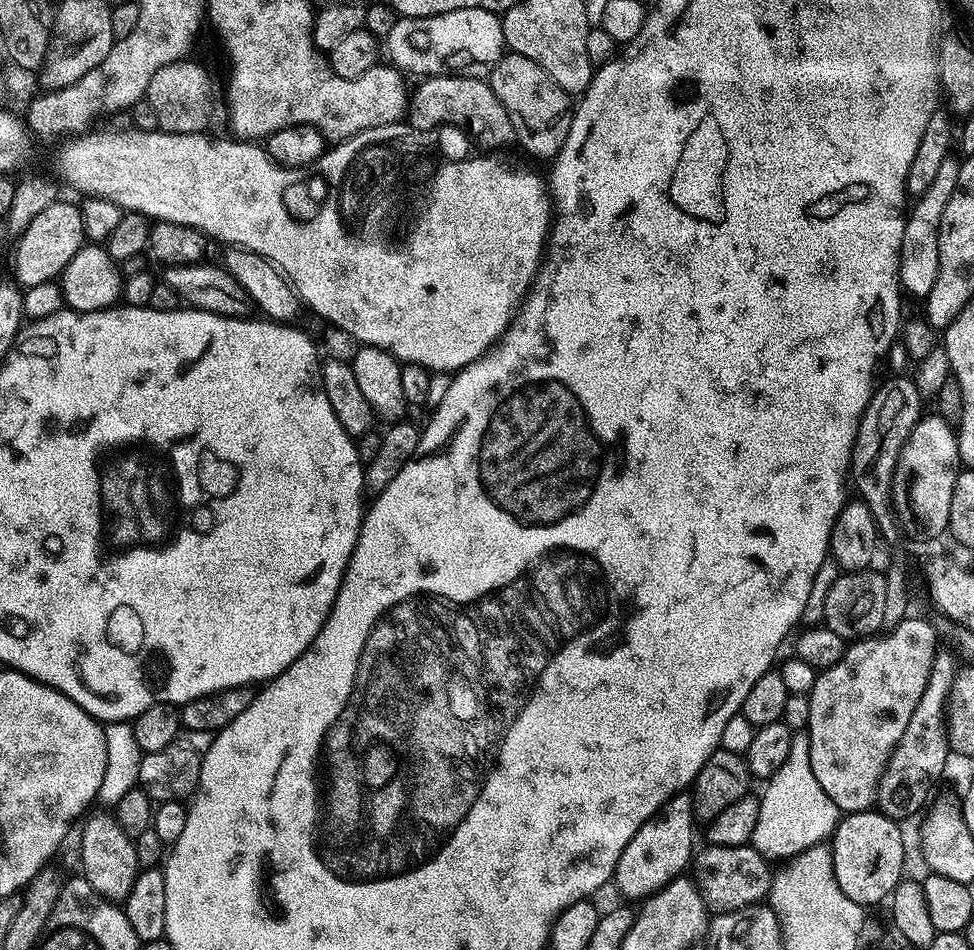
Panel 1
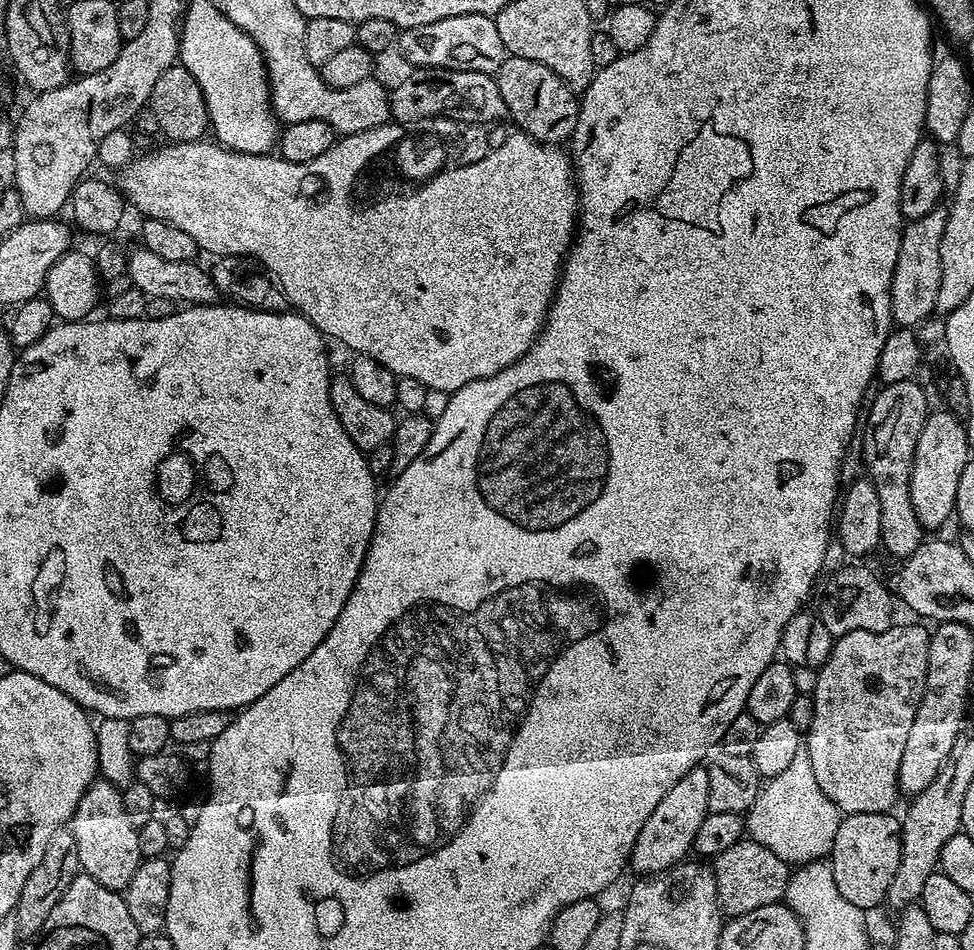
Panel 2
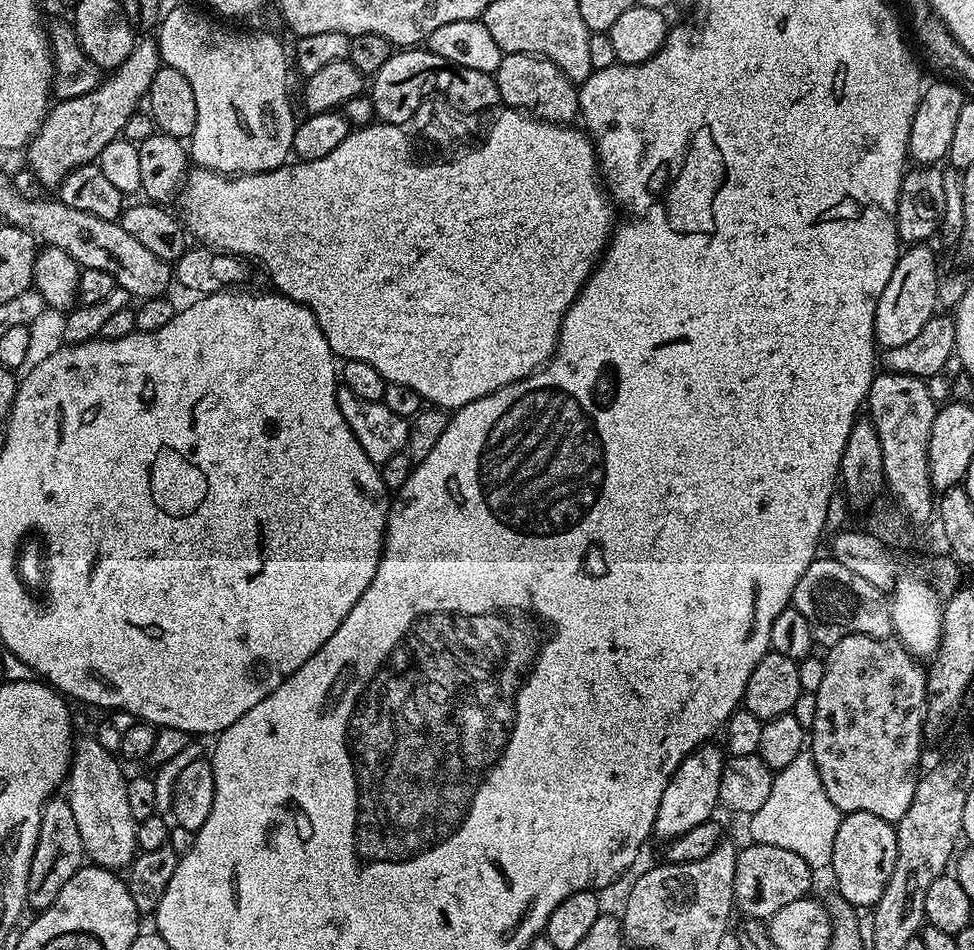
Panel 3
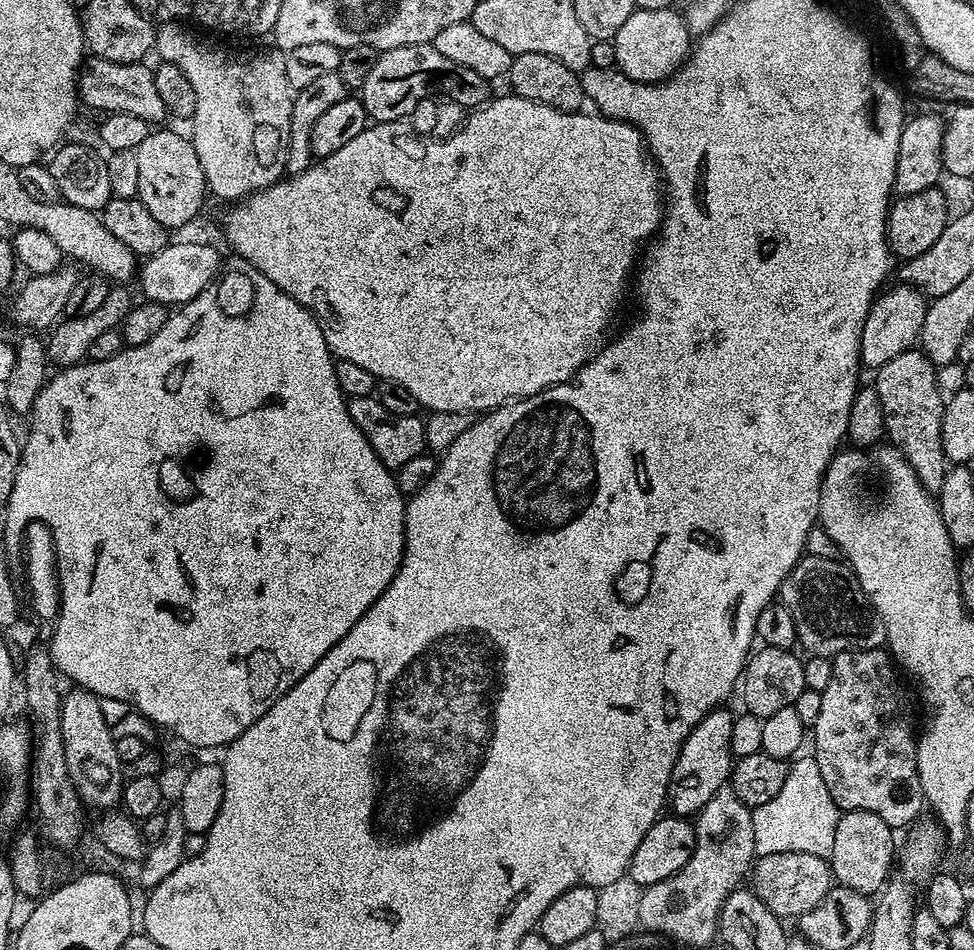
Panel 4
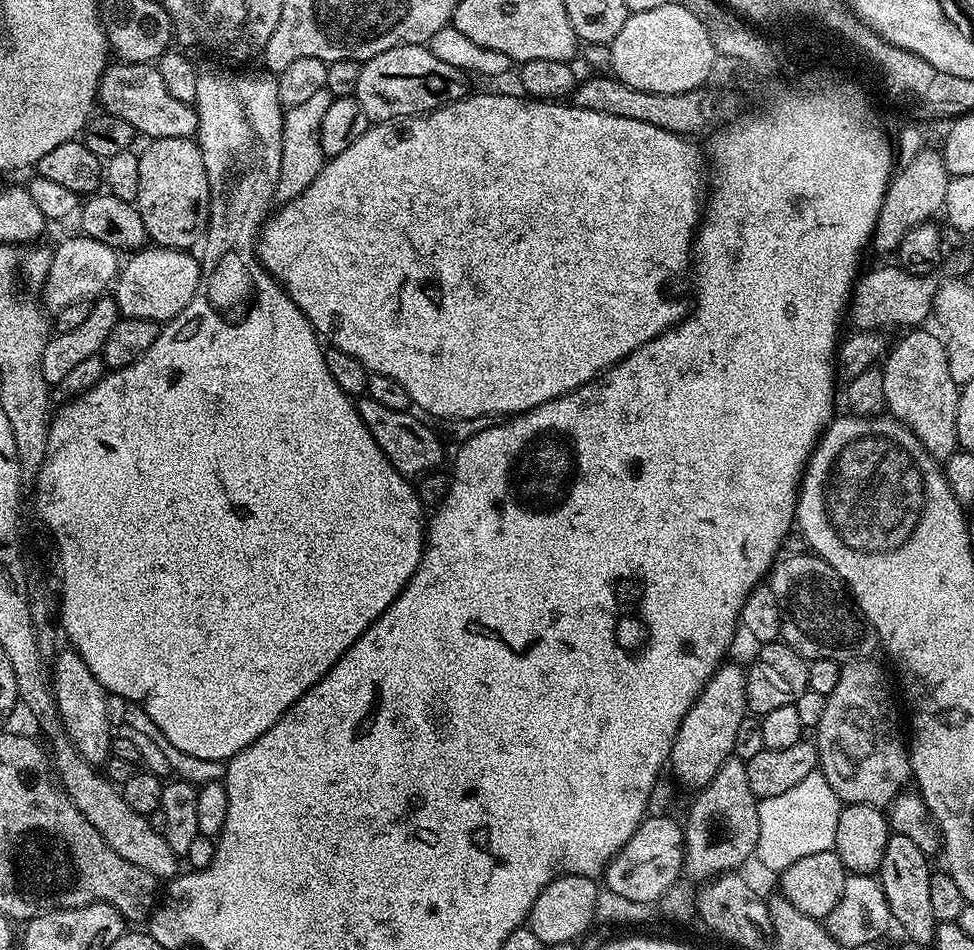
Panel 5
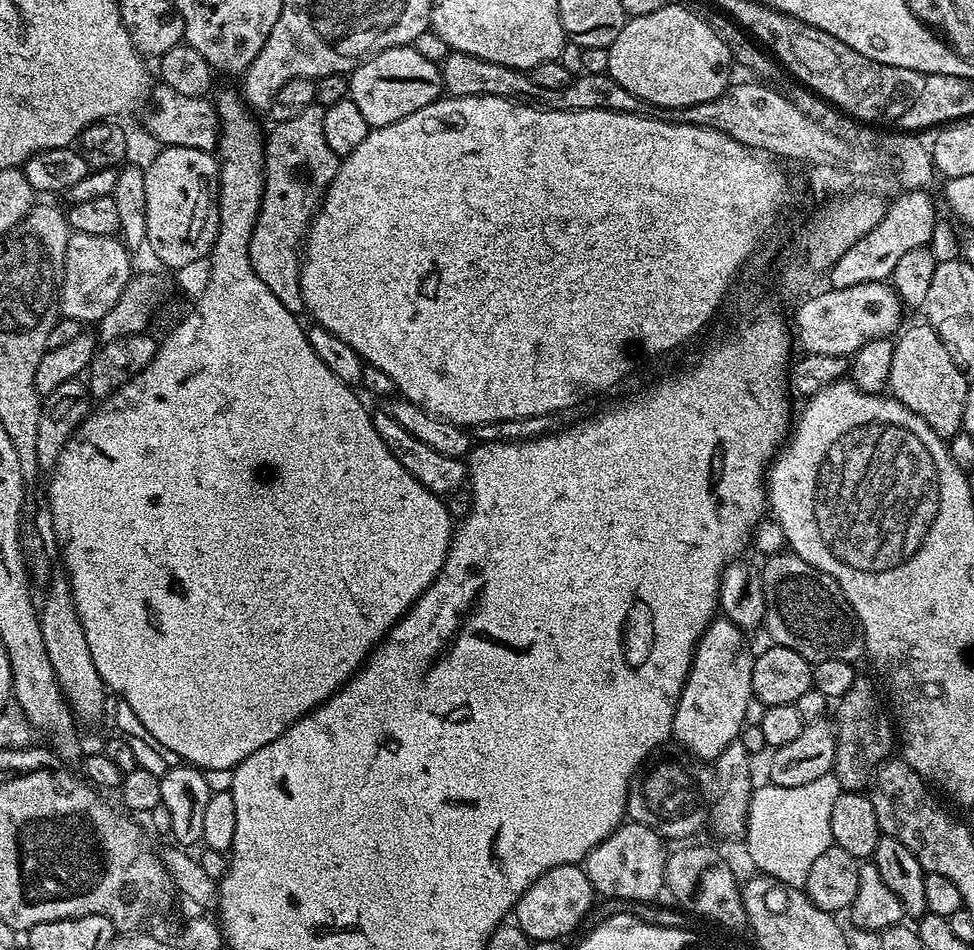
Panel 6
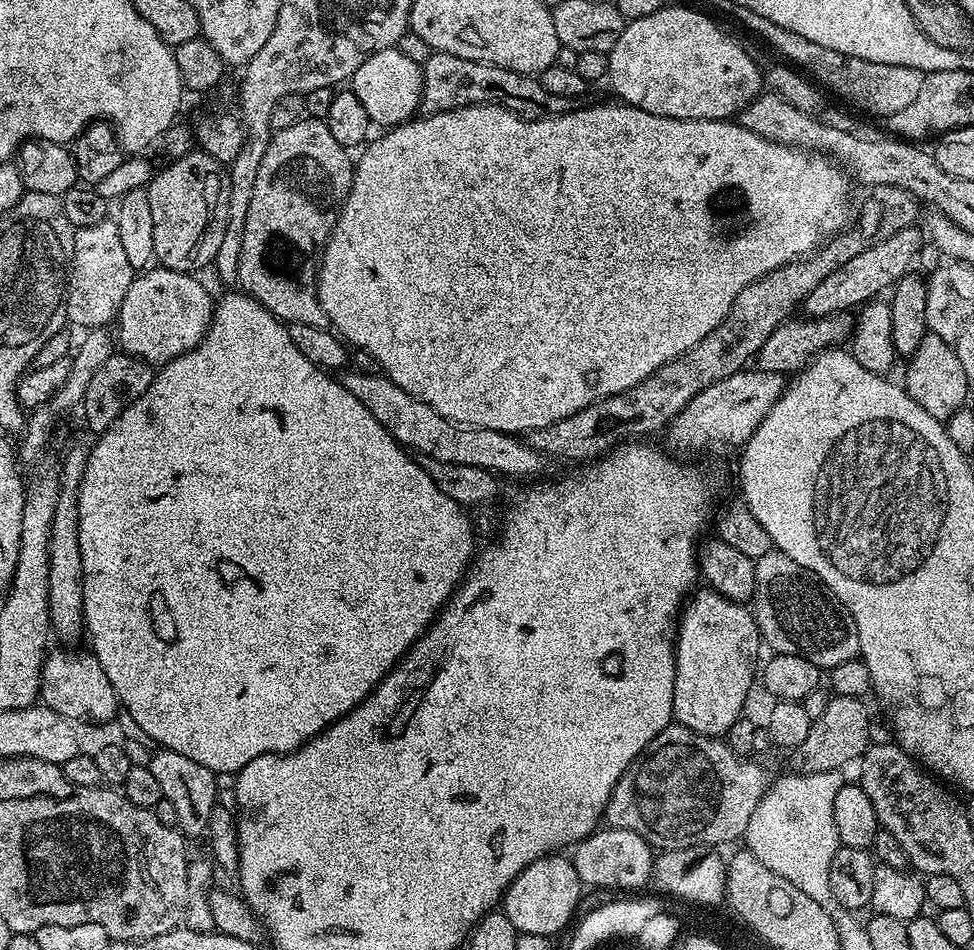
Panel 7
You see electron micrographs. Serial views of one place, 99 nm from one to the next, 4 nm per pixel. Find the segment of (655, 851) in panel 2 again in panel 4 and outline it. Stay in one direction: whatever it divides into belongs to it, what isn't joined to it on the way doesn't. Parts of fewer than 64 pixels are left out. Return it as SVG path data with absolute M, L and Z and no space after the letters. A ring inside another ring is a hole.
M721 706L709 712L692 728L692 733L680 747L678 758L674 762L672 777L668 783L668 799L671 811L685 818L695 817L696 813L714 798L729 783L732 775L734 757L731 750L731 726L733 713L727 712L727 707Z

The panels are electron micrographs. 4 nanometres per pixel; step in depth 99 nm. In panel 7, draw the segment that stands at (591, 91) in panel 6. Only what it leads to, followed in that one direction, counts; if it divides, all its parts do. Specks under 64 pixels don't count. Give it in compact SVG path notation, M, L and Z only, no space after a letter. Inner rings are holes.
M433 52L422 65L424 70L424 96L419 111L426 116L449 112L455 108L469 108L475 104L501 104L526 120L545 120L551 116L564 116L573 111L570 98L558 98L542 86L535 75L506 70L486 62L474 62L470 58L458 58L454 54Z

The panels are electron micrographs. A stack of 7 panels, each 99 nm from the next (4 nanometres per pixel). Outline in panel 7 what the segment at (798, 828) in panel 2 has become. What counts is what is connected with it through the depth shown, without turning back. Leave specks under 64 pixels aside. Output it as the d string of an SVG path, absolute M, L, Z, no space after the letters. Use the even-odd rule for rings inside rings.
M843 771L819 772L818 774L791 774L784 776L781 780L773 779L764 797L754 806L754 814L750 814L750 822L746 826L742 837L747 851L767 866L774 870L778 878L786 878L786 882L798 886L802 894L810 894L814 902L828 906L833 903L832 887L830 886L830 866L834 862L834 854L842 847L838 838L838 830L834 826L834 798L838 790L846 782Z

